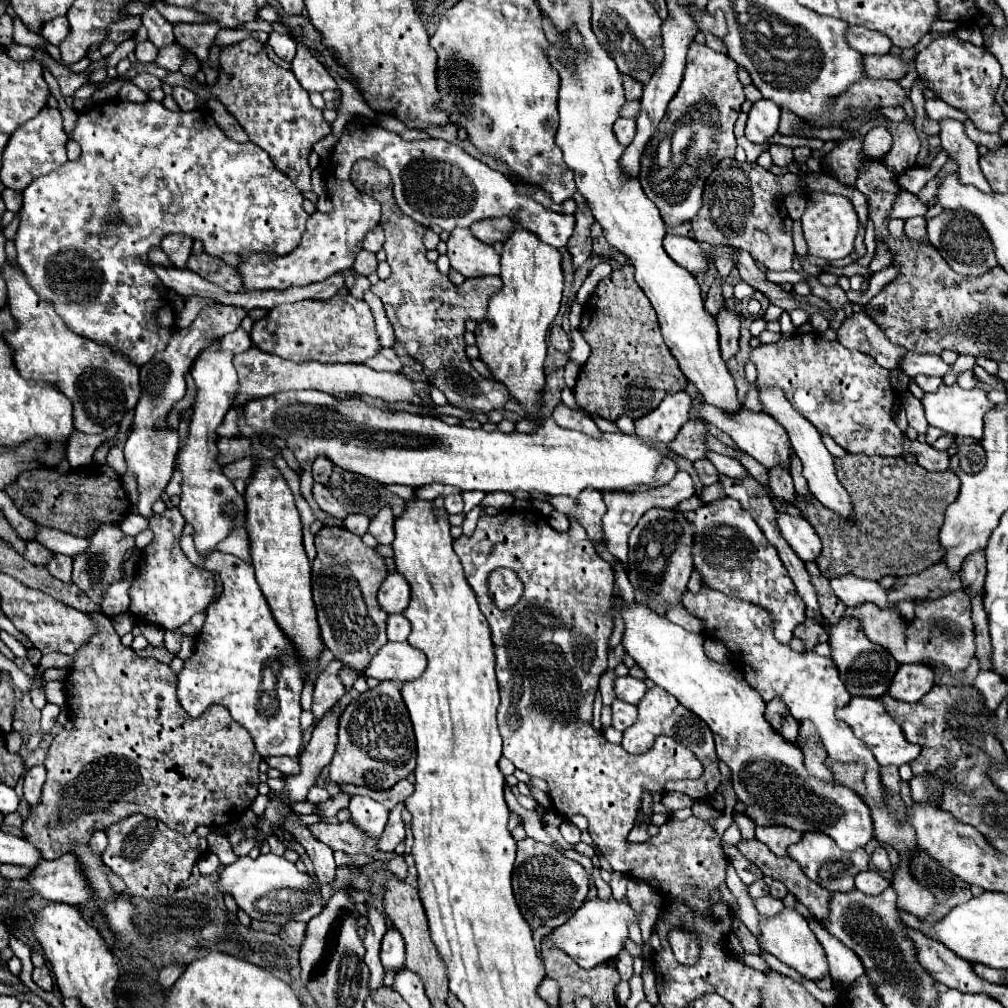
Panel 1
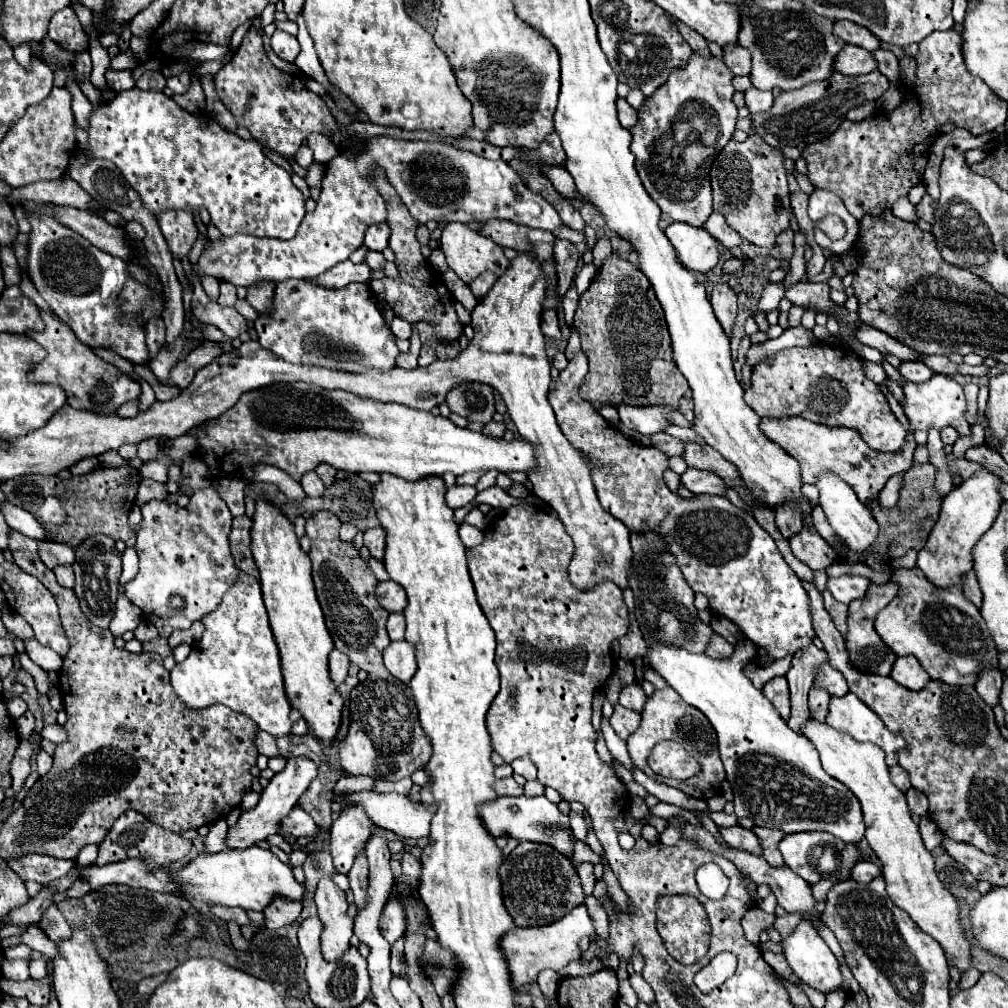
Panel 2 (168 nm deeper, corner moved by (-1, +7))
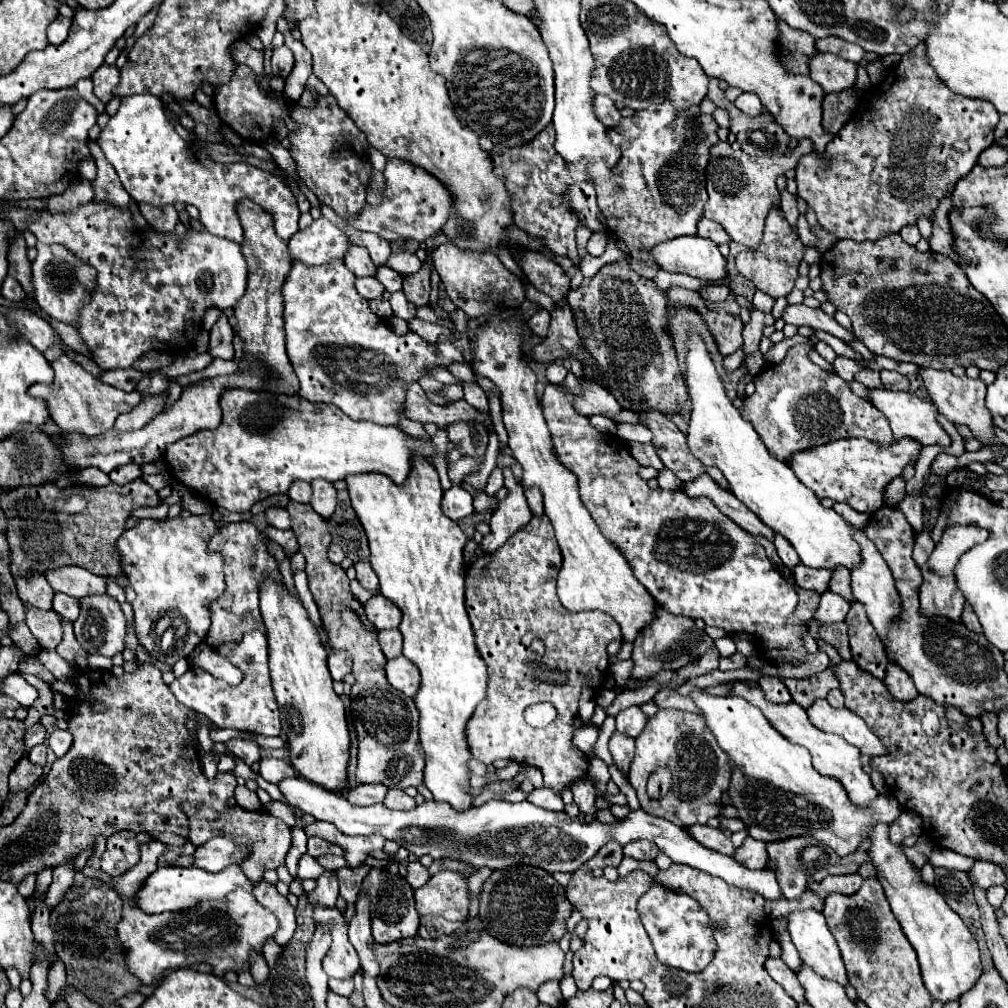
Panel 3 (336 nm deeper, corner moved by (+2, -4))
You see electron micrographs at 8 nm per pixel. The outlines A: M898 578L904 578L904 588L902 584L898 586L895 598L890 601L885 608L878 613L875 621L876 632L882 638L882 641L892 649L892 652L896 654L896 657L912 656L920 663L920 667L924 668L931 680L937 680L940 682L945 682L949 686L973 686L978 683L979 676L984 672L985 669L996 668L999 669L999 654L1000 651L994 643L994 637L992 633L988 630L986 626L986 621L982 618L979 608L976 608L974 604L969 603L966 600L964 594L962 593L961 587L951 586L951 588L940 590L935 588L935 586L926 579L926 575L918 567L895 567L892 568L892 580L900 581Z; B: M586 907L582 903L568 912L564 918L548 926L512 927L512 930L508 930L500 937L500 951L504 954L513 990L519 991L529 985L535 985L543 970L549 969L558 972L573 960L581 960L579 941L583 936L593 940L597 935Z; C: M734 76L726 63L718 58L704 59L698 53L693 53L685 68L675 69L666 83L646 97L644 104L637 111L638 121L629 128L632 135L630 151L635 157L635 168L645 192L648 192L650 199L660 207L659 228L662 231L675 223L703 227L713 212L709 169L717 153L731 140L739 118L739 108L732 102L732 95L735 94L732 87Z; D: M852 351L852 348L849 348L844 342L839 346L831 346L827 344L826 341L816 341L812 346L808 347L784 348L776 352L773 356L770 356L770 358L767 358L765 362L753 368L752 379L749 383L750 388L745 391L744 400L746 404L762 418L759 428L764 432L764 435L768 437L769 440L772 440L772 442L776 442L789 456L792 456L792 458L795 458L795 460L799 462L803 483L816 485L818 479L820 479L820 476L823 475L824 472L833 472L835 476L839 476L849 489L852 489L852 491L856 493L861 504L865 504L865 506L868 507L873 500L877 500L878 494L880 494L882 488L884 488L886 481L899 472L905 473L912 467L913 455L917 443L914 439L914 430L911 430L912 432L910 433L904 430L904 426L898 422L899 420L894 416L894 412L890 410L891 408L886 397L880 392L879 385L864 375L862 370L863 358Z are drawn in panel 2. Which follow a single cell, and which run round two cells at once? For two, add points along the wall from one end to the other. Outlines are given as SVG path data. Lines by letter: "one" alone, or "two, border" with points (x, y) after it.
A: one
B: one
C: one
D: two, border (762, 419), (793, 415), (824, 425), (851, 427), (878, 451), (899, 448), (907, 433)

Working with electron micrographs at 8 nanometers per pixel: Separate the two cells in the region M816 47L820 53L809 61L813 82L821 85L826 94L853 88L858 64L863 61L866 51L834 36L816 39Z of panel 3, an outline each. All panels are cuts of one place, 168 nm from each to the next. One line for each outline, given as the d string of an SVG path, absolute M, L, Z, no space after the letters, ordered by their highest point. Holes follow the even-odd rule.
M834 36L816 39L816 47L820 53L837 55L846 61L856 64L863 61L866 52L861 46Z
M819 53L809 61L813 82L821 85L826 94L853 88L857 81L858 64L837 55Z

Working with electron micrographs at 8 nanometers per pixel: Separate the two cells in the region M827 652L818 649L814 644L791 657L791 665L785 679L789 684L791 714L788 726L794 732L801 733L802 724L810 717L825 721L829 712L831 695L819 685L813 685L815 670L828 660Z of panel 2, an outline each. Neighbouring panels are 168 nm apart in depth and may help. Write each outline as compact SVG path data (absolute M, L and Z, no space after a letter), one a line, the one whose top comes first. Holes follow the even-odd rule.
M814 644L791 657L790 669L785 673L785 679L789 684L791 700L791 714L787 724L794 732L801 733L800 726L811 717L808 696L813 686L813 674L828 659L827 652L818 649Z
M819 685L811 686L808 696L808 707L812 718L818 721L825 721L829 712L830 698L831 695L826 689Z

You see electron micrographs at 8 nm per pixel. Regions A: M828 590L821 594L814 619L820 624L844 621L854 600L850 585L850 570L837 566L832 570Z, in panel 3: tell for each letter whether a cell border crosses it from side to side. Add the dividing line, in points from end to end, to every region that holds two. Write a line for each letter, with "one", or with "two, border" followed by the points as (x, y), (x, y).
A: two, border (828, 590), (830, 589), (840, 594), (851, 602)

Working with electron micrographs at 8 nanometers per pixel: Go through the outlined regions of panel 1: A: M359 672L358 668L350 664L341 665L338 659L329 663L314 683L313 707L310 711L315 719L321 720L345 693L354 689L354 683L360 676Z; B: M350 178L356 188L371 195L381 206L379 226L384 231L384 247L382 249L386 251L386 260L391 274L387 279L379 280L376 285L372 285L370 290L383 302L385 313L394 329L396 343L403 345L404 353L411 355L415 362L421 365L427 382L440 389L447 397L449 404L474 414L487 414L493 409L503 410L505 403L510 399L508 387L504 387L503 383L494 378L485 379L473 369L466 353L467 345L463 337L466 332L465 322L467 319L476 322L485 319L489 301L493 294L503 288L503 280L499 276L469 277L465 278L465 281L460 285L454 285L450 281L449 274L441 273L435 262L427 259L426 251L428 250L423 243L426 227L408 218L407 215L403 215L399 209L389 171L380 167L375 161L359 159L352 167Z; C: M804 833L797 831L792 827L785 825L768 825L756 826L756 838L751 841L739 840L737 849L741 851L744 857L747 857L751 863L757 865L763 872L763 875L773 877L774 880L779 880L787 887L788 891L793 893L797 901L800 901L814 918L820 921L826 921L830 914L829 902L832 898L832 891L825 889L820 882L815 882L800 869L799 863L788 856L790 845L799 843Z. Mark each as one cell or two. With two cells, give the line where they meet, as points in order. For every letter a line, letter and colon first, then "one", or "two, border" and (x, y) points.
A: two, border (341, 665), (338, 668), (337, 675), (346, 692)
B: one
C: two, border (756, 837), (778, 856), (787, 856)

